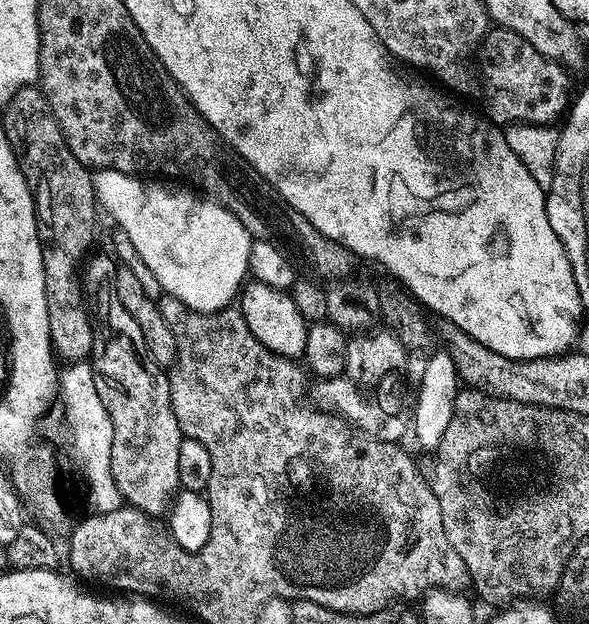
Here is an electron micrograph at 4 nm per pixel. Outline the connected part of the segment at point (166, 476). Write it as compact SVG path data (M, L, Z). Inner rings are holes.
M111 254L94 255L83 264L82 286L92 317L90 362L94 385L114 425L114 445L110 449L114 481L127 506L160 517L169 510L180 487L178 449L182 436L170 401L168 375L146 349L138 321L114 301L116 290L112 282L116 280L117 260Z

